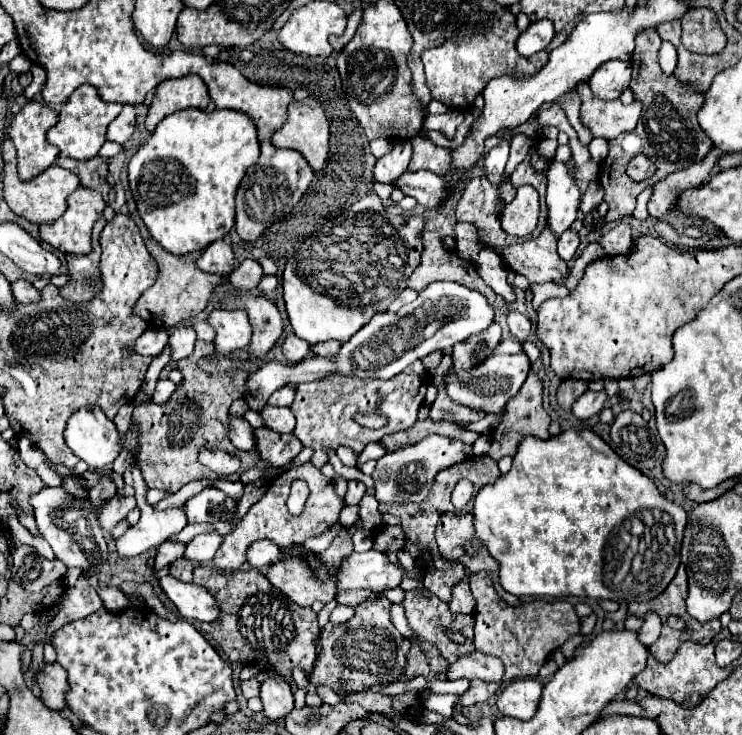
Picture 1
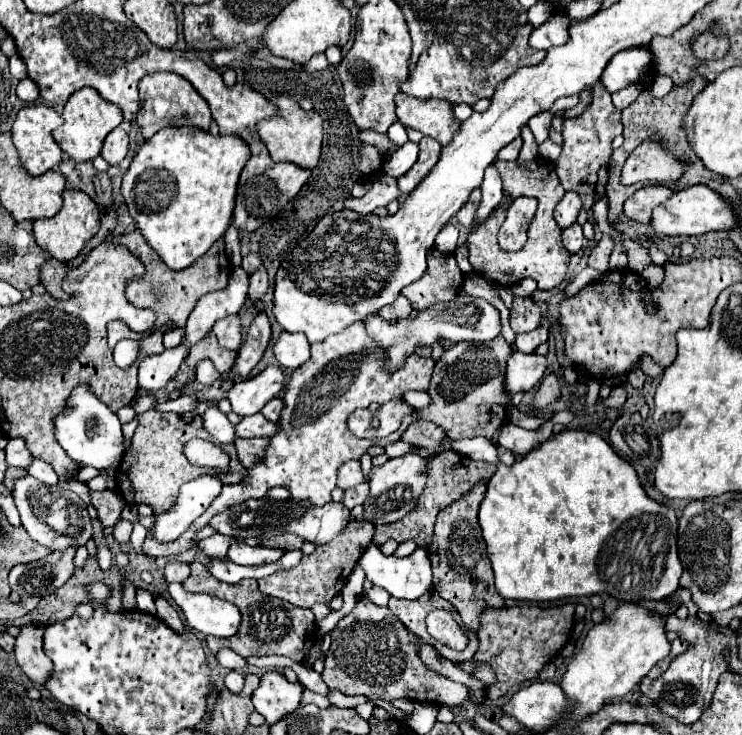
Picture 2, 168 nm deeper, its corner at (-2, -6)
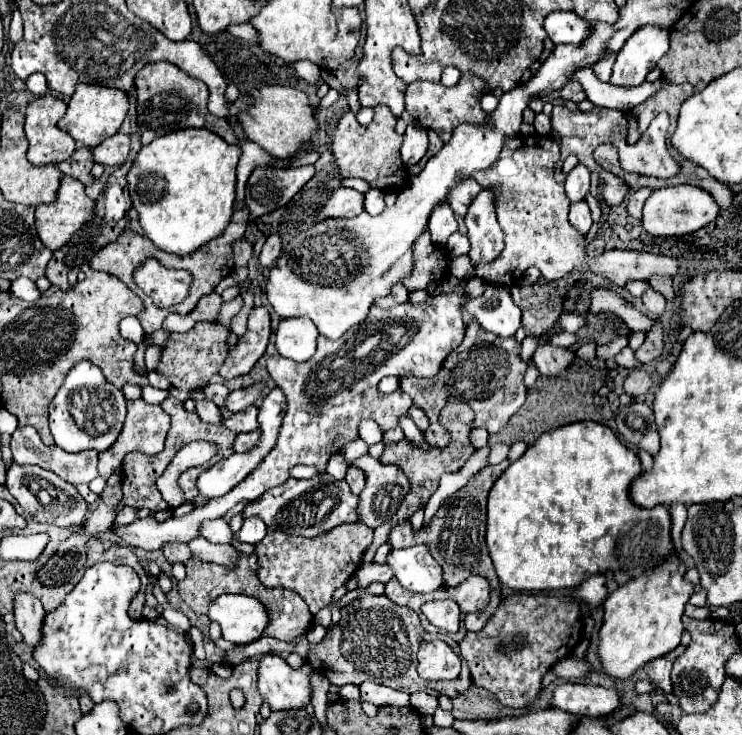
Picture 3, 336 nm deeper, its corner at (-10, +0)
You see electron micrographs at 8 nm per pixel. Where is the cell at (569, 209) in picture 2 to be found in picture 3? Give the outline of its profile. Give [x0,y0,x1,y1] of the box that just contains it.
[564,163,590,203]

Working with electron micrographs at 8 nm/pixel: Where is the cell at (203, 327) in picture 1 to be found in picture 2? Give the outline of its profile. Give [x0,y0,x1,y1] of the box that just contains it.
[212,315,240,349]

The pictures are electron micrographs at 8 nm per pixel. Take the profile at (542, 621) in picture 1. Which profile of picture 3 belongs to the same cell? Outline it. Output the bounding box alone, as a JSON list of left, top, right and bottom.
[458,593,580,709]

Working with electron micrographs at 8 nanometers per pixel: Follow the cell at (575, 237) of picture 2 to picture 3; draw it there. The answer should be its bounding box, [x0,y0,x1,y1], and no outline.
[570,201,592,233]

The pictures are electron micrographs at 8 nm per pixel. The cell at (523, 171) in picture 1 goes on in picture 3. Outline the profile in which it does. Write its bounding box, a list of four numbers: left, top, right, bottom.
[448,179,480,217]

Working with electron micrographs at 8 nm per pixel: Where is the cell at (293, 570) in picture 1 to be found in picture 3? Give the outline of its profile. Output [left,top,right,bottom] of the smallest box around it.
[256,523,374,615]

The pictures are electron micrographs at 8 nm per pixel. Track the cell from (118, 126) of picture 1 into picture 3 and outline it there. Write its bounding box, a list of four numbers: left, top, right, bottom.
[92,133,130,167]

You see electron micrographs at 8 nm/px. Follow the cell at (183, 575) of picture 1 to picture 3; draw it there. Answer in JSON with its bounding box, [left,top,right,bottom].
[162,543,192,563]

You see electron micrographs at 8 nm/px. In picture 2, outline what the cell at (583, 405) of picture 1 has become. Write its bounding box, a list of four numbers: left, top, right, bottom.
[602,385,626,409]

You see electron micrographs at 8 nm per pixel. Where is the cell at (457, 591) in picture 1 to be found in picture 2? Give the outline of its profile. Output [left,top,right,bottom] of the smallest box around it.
[430,485,504,631]

